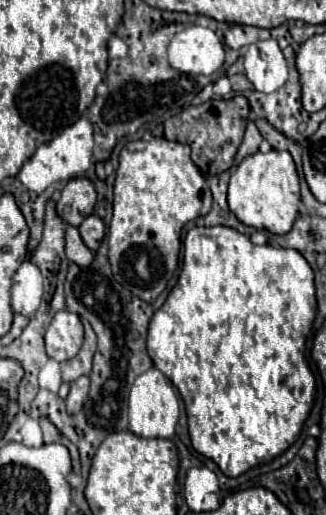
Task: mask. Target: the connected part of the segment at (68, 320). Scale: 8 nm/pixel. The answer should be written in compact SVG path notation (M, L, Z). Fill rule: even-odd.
M61 310L53 316L47 332L45 332L45 346L47 354L57 360L73 358L83 344L83 324L77 314L69 310Z

